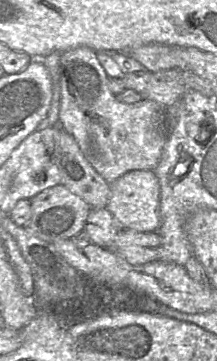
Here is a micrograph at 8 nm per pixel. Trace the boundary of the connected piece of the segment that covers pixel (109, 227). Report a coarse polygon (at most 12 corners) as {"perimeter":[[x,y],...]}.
{"perimeter":[[91,208],[83,232],[111,249],[123,228],[106,208]]}

